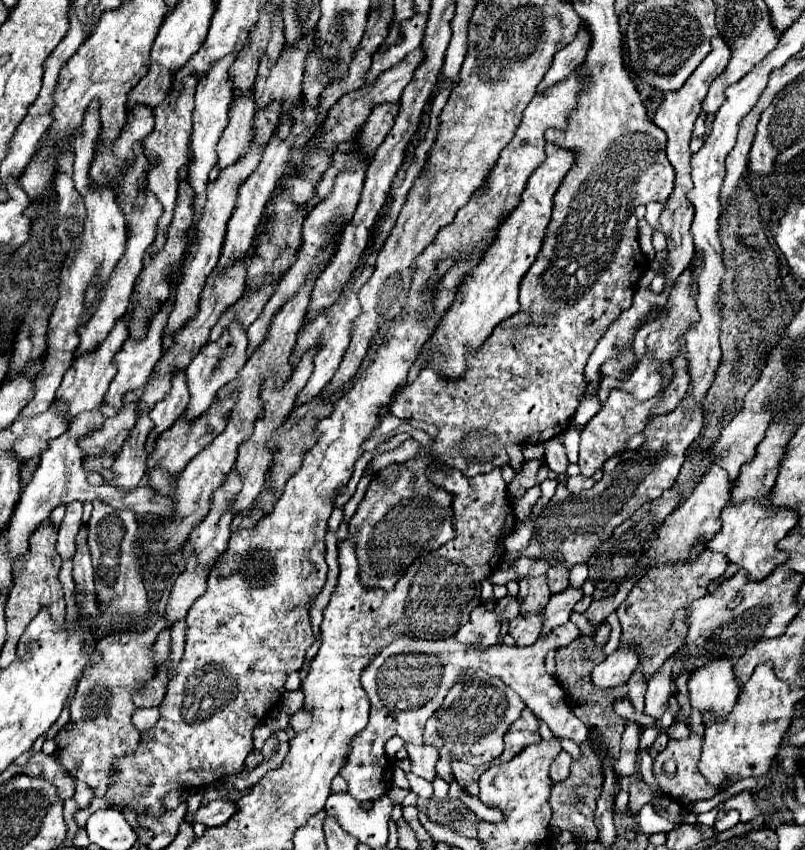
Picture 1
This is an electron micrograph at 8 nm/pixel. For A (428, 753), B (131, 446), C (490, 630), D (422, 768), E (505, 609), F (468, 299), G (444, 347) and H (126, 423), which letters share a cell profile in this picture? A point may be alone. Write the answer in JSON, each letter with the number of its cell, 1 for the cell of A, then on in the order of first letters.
{"A":1,"B":2,"C":3,"D":1,"E":4,"F":5,"G":5,"H":6}

